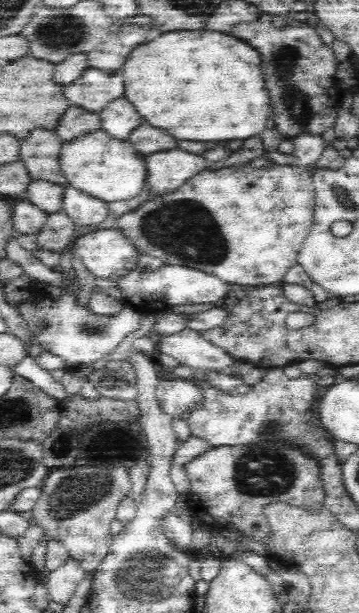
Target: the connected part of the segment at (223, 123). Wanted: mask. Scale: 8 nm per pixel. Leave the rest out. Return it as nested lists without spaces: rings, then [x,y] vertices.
[[[173,31],[173,33],[165,33],[161,35],[159,39],[151,41],[151,43],[145,43],[145,45],[139,45],[137,49],[133,49],[133,53],[129,53],[123,69],[120,74],[123,75],[123,79],[127,81],[125,83],[125,99],[129,99],[137,113],[153,127],[159,127],[163,129],[165,133],[173,135],[175,139],[195,139],[195,141],[235,141],[235,139],[249,139],[249,137],[255,137],[259,135],[263,129],[265,129],[265,117],[269,119],[271,115],[271,107],[269,107],[269,97],[267,97],[267,91],[265,91],[265,85],[261,81],[261,61],[257,61],[257,53],[253,53],[253,49],[249,49],[249,45],[245,45],[243,41],[237,41],[235,37],[225,37],[221,33],[209,33],[209,31]]]

